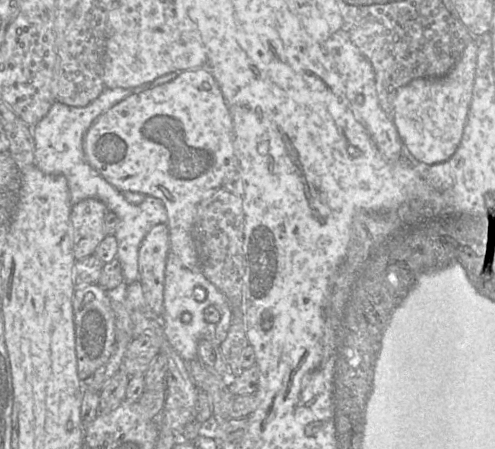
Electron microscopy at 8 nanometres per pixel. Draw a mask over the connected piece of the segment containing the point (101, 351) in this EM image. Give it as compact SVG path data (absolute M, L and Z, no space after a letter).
M95 283L78 286L73 294L77 373L82 382L89 380L93 373L107 362L114 350L116 342L115 317L107 291Z

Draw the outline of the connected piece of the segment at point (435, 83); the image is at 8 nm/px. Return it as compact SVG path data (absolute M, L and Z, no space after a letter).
M473 39L447 75L414 79L398 91L392 121L406 147L418 161L425 164L444 162L459 146L472 99L477 52L476 39Z

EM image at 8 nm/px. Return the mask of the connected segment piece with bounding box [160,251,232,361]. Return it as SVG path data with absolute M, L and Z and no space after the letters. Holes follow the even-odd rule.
M168 252L165 267L165 281L164 281L164 310L160 317L163 325L164 334L169 343L173 346L176 352L184 361L189 361L198 358L198 342L204 337L212 337L218 344L220 344L227 336L232 311L231 305L227 297L203 274L200 269L186 268L179 258L172 252ZM200 286L205 289L206 297L203 301L197 301L193 295L195 287ZM210 306L215 306L221 313L220 320L217 324L210 324L204 318L204 310Z

